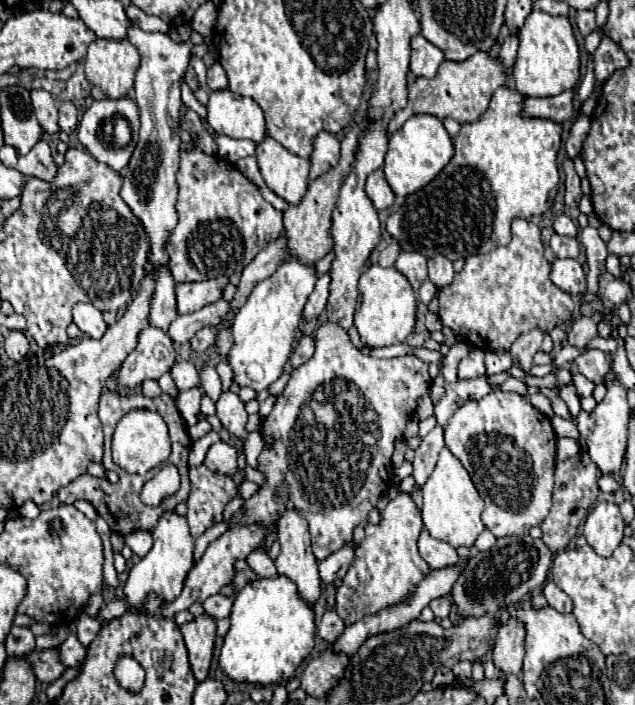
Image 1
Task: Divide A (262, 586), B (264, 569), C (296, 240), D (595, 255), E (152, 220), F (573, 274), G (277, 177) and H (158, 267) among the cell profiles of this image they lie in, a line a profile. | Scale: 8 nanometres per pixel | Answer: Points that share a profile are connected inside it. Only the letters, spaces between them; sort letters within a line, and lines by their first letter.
A
B
C
D
E H
F
G

